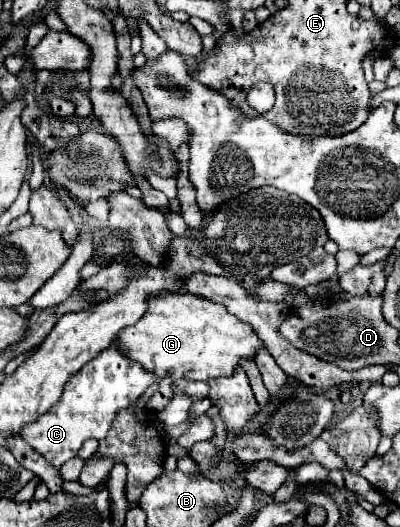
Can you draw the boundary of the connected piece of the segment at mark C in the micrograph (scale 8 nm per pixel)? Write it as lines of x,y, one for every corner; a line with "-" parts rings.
112,343
108,349
98,353
76,375
68,379
60,401
38,421
26,425
20,437
46,461
60,467
68,459
76,457
84,441
104,439
106,433
110,431
110,425
118,409
130,407
134,401
138,401
138,397
154,381
158,381
154,373
146,373
138,363
134,363
128,357
122,357
118,345

